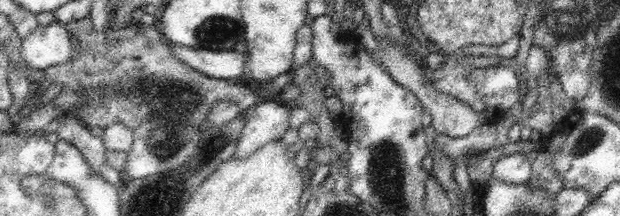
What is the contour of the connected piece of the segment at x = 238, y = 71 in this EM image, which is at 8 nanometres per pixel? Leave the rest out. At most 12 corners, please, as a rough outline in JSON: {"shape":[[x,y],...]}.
{"shape":[[169,44],[178,61],[210,78],[241,80],[245,51]]}

